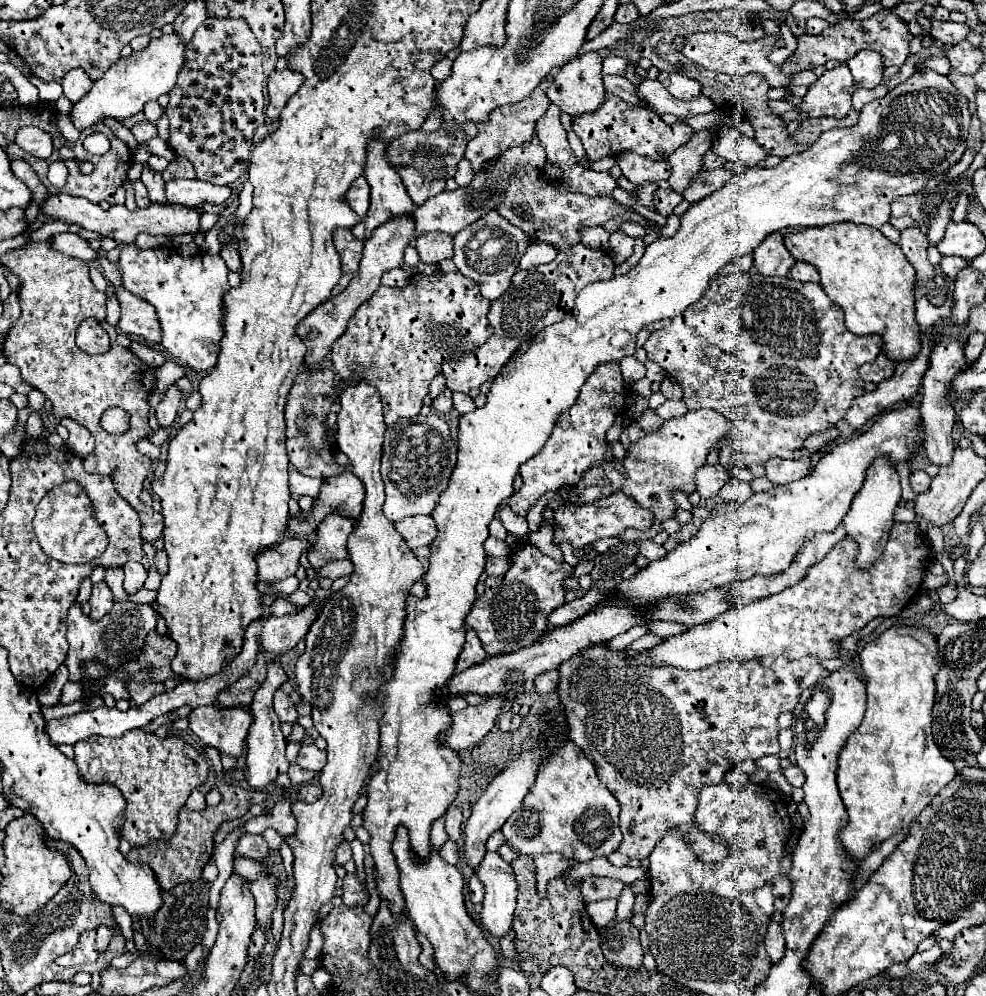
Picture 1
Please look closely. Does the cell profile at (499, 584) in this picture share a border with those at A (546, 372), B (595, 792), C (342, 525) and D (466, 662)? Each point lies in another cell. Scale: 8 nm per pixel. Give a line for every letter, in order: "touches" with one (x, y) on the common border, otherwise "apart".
A: touches (469, 611)
B: apart
C: apart
D: touches (479, 638)

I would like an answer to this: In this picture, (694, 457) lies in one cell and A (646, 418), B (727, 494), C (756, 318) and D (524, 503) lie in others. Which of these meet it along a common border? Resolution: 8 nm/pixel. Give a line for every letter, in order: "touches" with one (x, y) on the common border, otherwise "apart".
A: touches (655, 429)
B: apart
C: touches (718, 413)
D: touches (581, 477)

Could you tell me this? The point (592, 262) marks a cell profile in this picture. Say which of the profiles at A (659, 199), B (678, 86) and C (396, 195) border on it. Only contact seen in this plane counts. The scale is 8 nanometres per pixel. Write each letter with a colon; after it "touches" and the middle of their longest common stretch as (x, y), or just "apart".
A: apart
B: apart
C: apart

